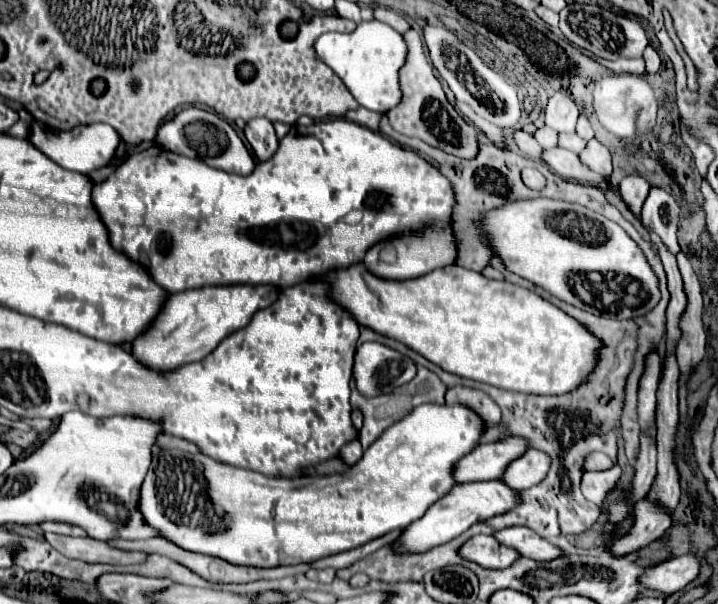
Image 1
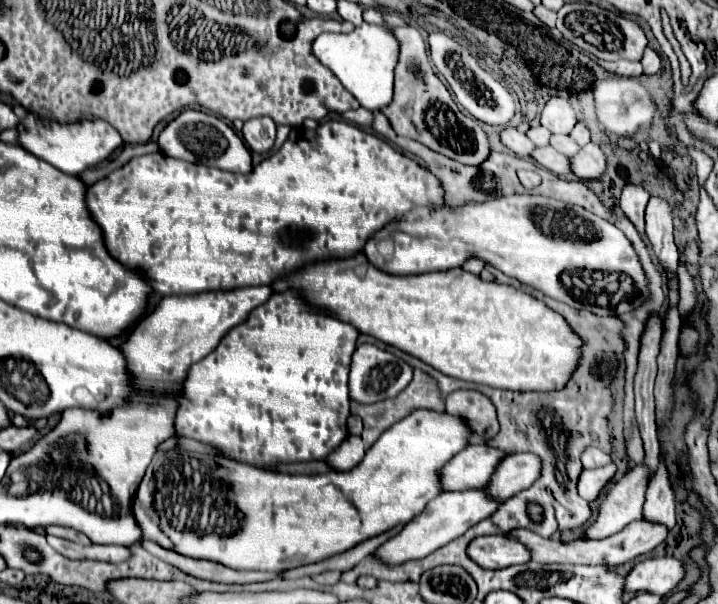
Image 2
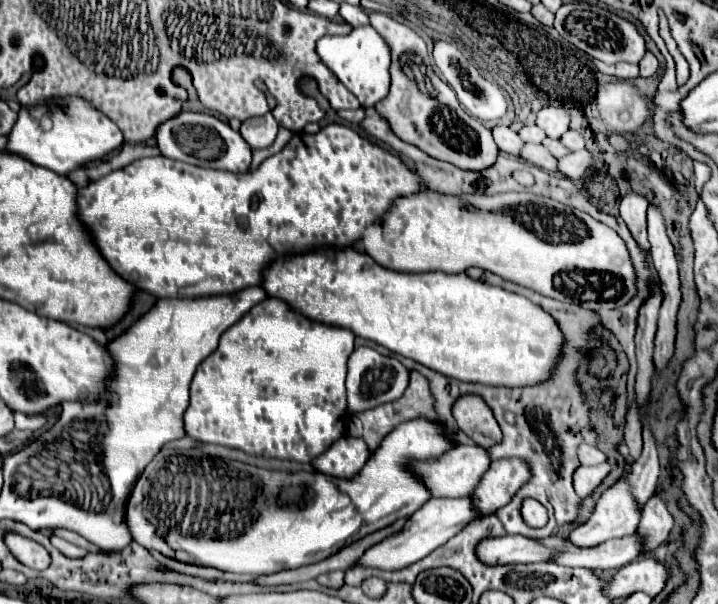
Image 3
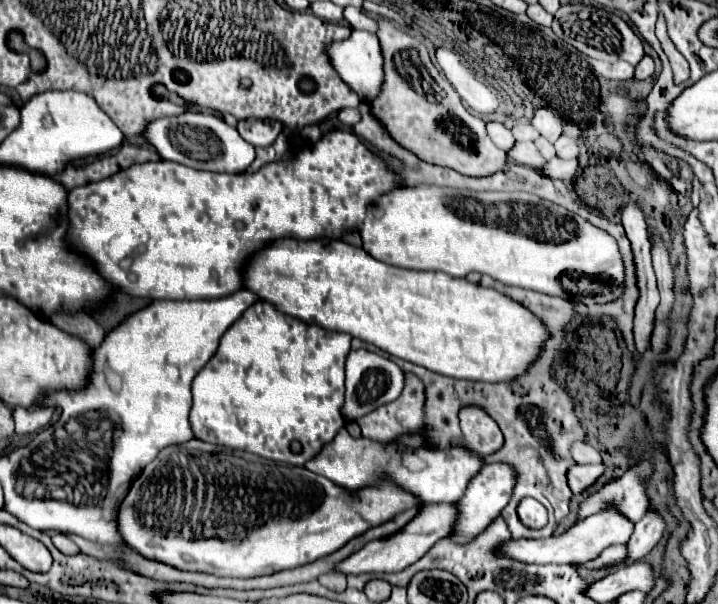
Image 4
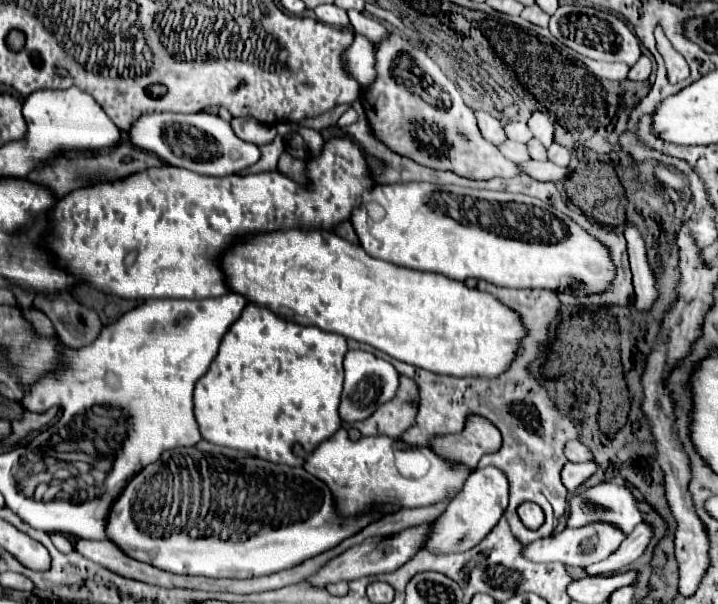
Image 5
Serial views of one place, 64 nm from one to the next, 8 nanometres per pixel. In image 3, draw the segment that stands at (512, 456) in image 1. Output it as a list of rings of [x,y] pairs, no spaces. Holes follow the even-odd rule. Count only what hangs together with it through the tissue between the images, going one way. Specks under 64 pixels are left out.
[[[474,444],[474,446],[456,446],[448,452],[448,456],[418,464],[418,468],[414,468],[414,472],[422,476],[424,484],[430,488],[432,496],[456,498],[456,496],[468,496],[476,488],[476,484],[482,480],[484,472],[490,468],[490,464],[492,464],[492,460],[490,460],[488,450],[478,448]]]

